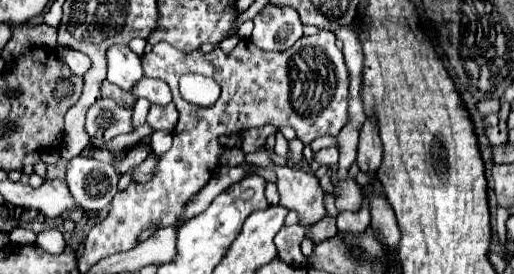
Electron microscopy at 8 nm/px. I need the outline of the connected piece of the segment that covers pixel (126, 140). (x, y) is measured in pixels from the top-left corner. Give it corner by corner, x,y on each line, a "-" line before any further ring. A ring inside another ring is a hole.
144,124
133,133
116,136
106,145
106,149
123,150
125,147
130,148
138,144
148,134
150,134
150,128
148,128
148,124

